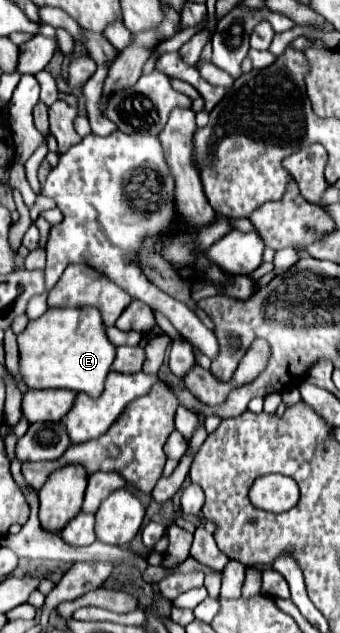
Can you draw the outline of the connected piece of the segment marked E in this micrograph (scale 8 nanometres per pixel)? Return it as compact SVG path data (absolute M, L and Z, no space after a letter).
M96 306L48 308L46 314L42 314L38 320L28 322L26 330L18 336L18 348L20 372L28 388L68 388L76 392L88 392L90 396L100 396L104 392L104 382L116 356L116 346L108 340L106 326Z

